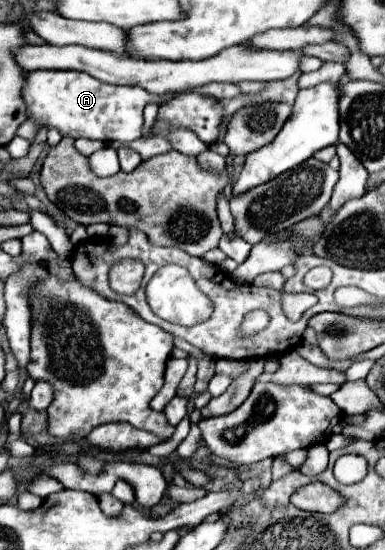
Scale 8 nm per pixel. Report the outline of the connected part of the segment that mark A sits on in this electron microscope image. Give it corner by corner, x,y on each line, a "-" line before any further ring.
30,71
26,73
26,87
24,87
24,99
30,111
30,117
38,119
44,127
56,127
62,135
70,135
72,139
86,137
86,139
100,139
104,143
108,141
120,141
130,143
138,137
142,137
142,111
148,103
161,105
169,101
176,93
153,95
142,87
128,87
128,85
108,85
98,79
94,79
88,73
82,71

